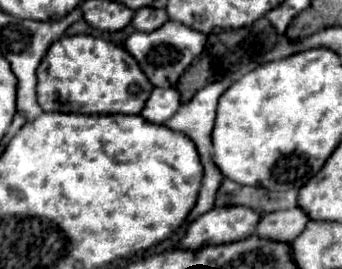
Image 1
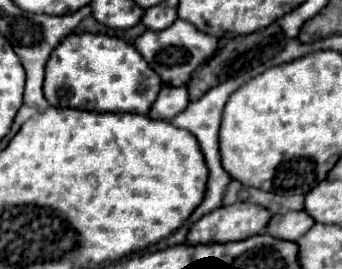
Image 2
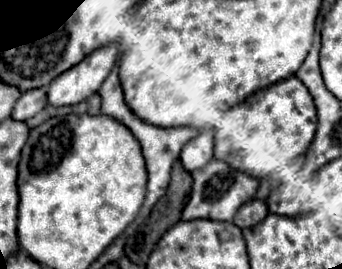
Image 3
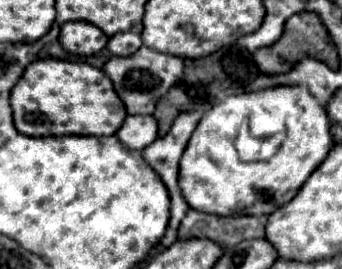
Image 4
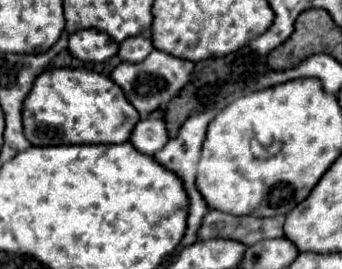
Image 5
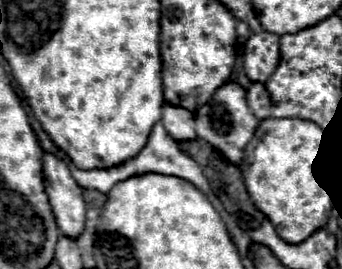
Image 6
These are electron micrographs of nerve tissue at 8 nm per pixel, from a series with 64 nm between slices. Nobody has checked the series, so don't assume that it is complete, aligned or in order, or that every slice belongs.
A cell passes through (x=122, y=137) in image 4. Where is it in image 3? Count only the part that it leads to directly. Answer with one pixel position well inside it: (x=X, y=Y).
(x=196, y=153)

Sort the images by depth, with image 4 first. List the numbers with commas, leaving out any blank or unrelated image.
4, 5, 1, 2, 6, 3

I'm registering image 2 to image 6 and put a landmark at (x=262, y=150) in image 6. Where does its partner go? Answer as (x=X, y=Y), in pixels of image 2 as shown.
(x=207, y=17)

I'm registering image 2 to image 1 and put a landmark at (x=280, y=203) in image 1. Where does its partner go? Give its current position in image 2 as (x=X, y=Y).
(x=280, y=210)

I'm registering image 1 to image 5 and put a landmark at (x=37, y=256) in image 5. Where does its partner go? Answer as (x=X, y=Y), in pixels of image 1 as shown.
(x=45, y=224)

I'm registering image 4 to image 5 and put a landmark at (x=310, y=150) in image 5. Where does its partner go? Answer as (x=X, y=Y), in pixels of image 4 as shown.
(x=298, y=149)

